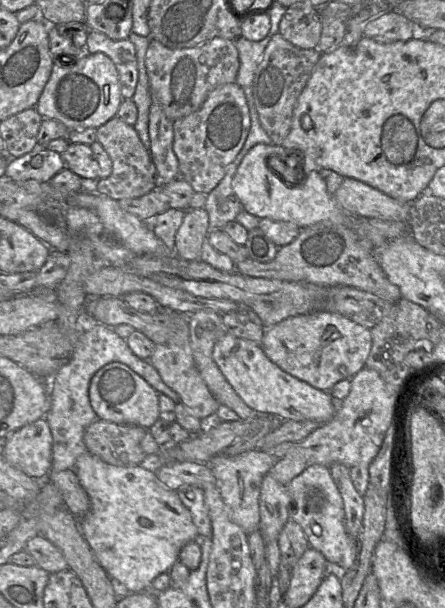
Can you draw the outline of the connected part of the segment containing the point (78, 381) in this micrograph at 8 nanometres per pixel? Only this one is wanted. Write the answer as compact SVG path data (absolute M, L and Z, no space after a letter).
M85 317L82 321L81 332L71 359L52 378L45 381L49 388L51 402L45 418L53 437L51 467L53 472L74 469L78 457L88 451L84 443L84 432L90 424L99 419L89 400L90 381L93 375L108 363L125 364L141 376L158 394L164 394L176 403L180 402L179 395L163 382L150 360L138 358L128 347L126 340L118 336L113 328L91 318Z

